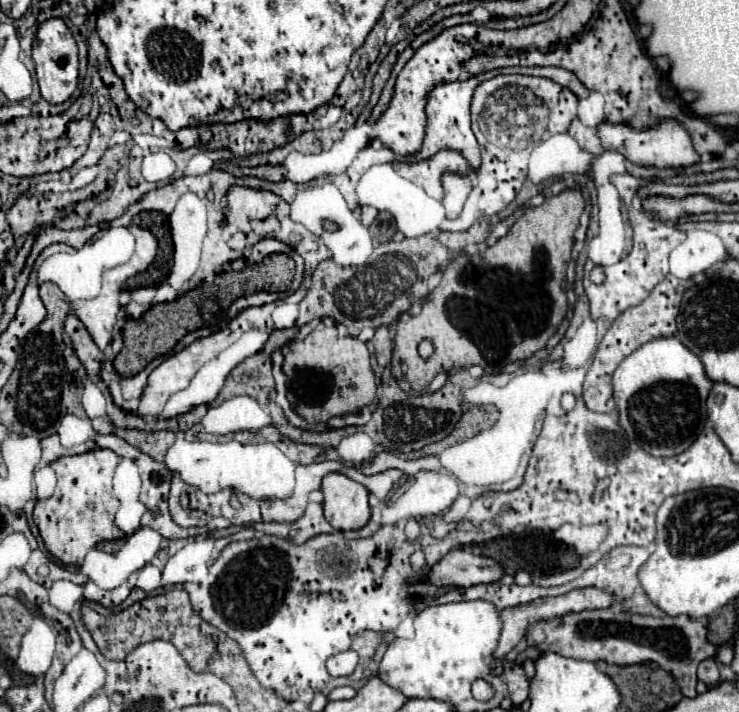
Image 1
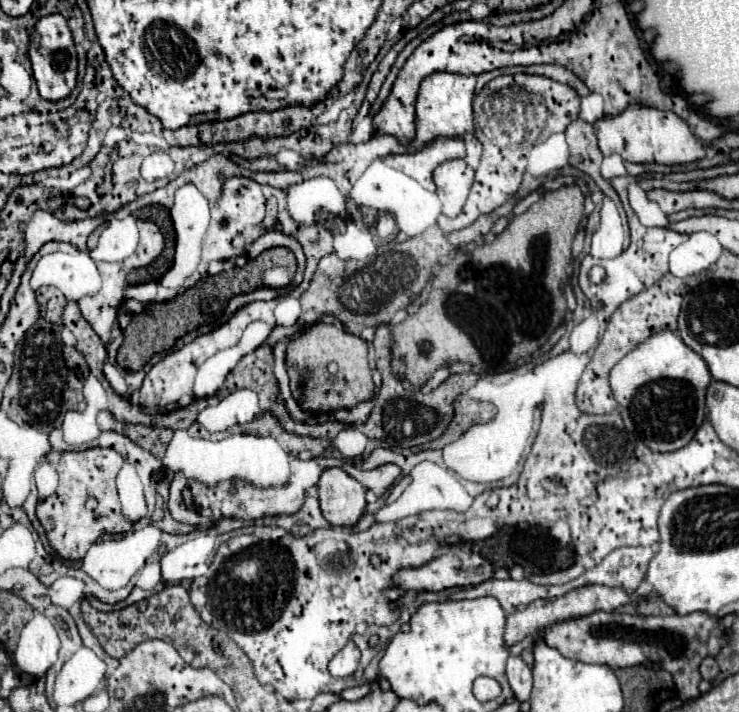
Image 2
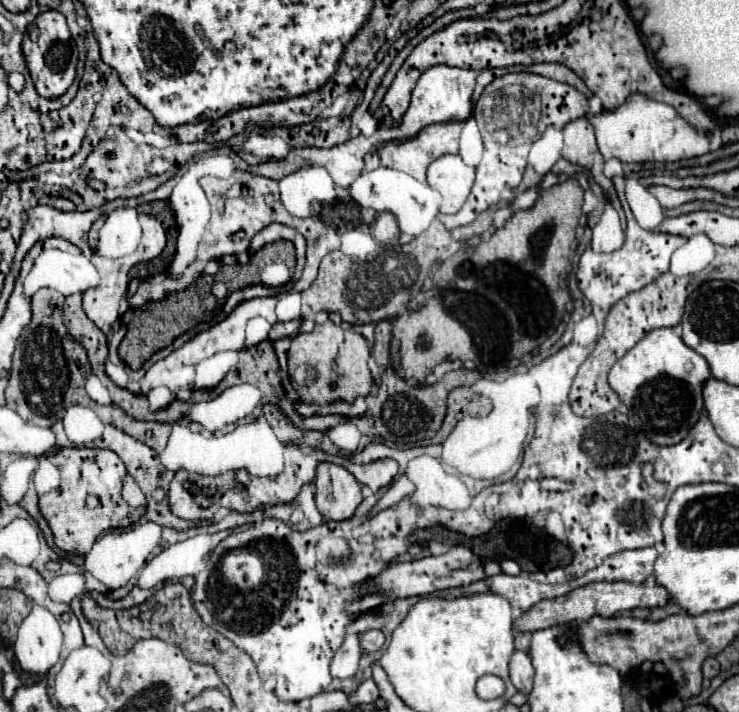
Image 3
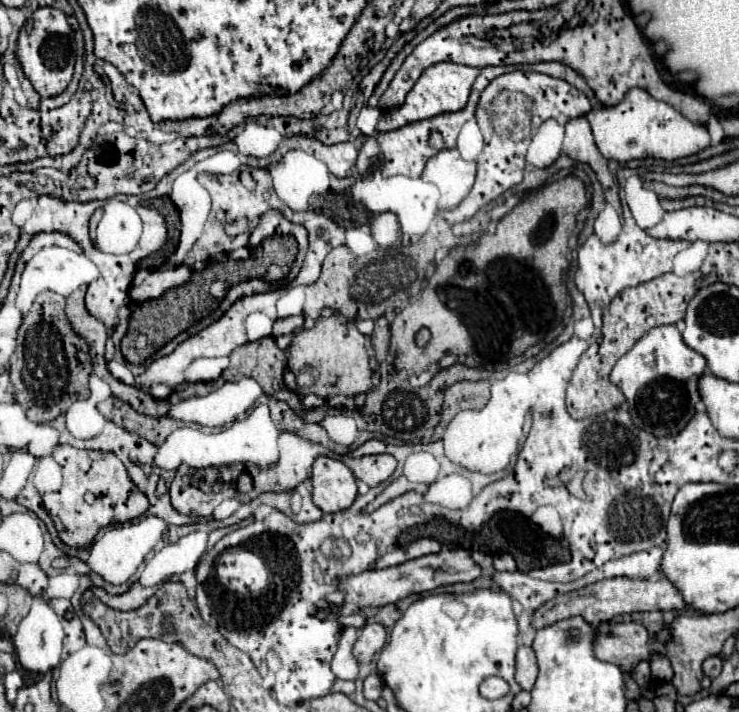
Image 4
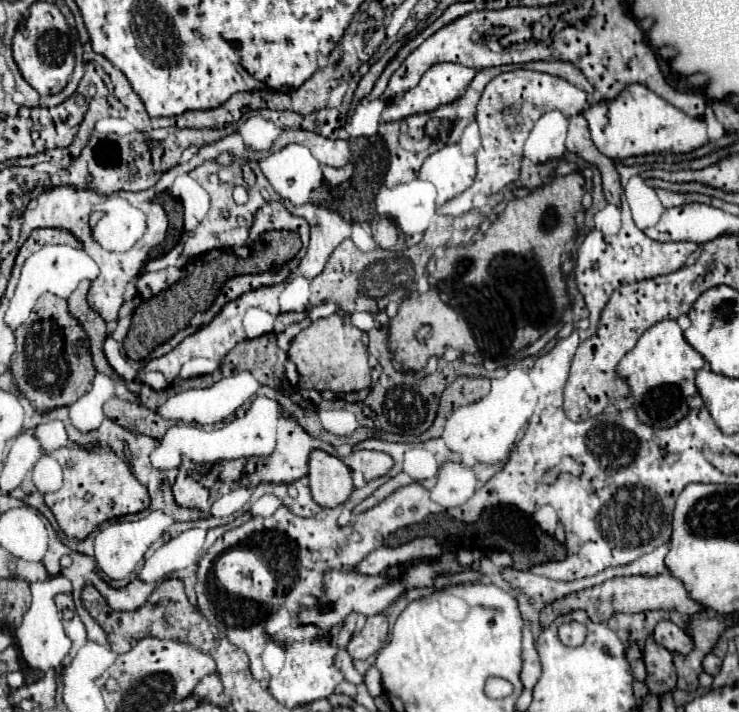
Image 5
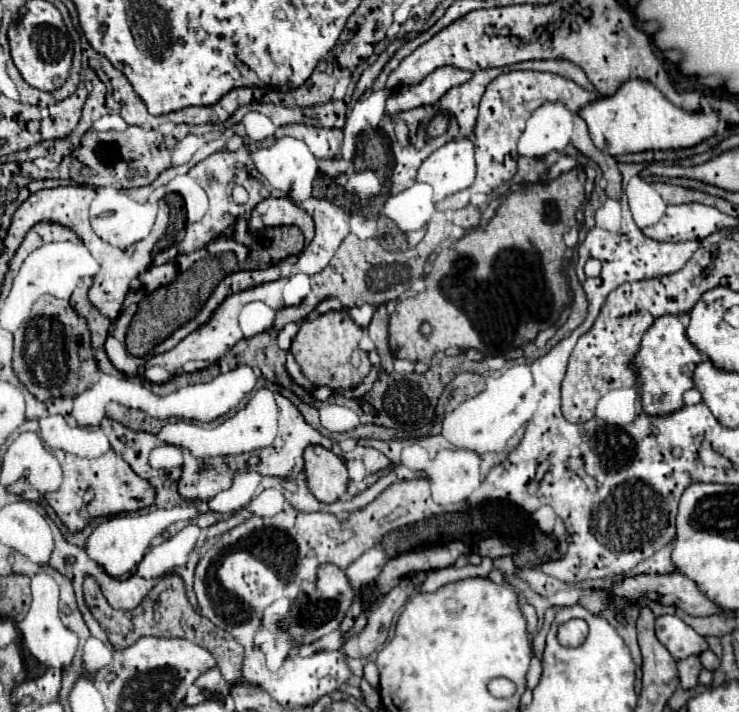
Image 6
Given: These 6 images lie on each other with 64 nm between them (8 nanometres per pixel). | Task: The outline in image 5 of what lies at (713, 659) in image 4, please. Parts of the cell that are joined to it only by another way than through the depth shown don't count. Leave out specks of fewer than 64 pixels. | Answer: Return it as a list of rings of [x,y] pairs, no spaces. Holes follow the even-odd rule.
[[[708,654],[708,656],[704,658],[704,662],[702,662],[704,672],[710,674],[710,676],[716,676],[716,674],[720,672],[720,664],[722,664],[722,660],[720,660],[718,656],[714,656],[714,654]]]

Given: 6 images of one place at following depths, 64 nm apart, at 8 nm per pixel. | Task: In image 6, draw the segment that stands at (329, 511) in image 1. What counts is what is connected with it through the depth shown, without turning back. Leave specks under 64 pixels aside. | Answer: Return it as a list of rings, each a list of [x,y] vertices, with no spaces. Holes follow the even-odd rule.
[[[308,446],[304,452],[306,480],[316,500],[332,504],[348,488],[346,464],[322,446]]]

